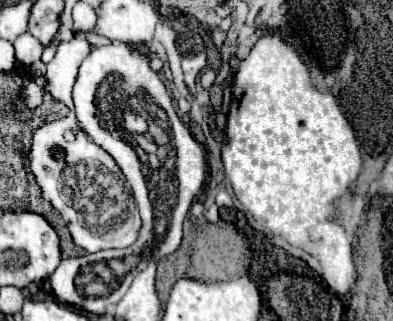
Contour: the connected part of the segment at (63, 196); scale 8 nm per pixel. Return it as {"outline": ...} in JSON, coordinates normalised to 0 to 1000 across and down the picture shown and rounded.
{"outline":[[[148,371],[97,396],[81,421],[76,526],[107,589],[107,614],[163,676],[188,757],[224,788],[326,769],[351,738],[356,670],[316,539],[260,458],[244,470],[224,427],[193,427],[193,439],[178,445],[163,433],[168,408],[173,371]]]}

